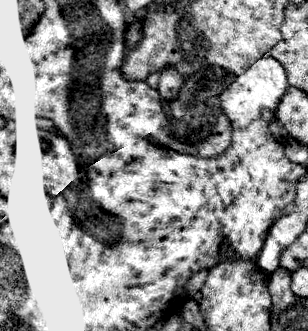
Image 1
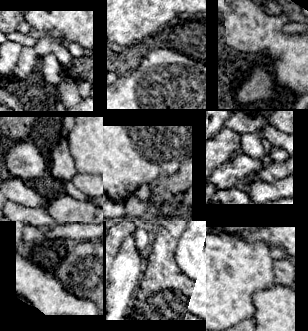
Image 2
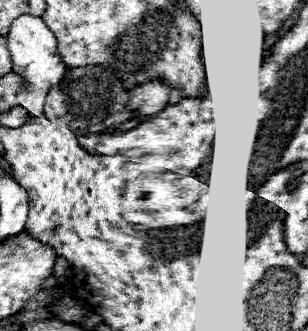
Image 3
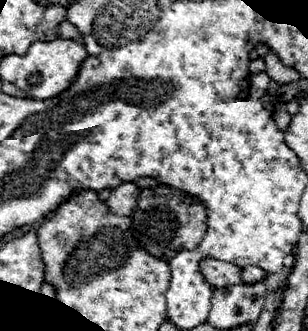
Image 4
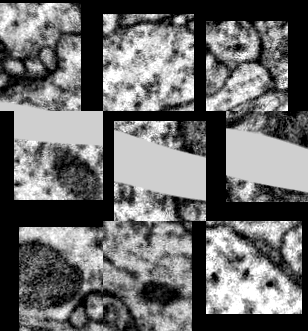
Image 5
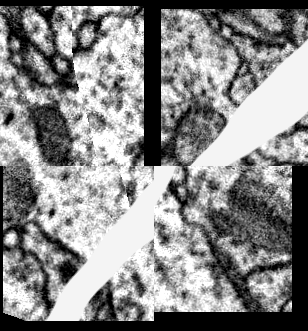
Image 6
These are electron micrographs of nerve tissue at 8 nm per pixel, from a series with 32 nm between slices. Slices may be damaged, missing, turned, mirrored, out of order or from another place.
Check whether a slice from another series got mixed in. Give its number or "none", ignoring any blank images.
2

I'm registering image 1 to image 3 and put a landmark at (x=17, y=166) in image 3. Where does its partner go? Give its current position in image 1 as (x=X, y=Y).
(x=285, y=201)

